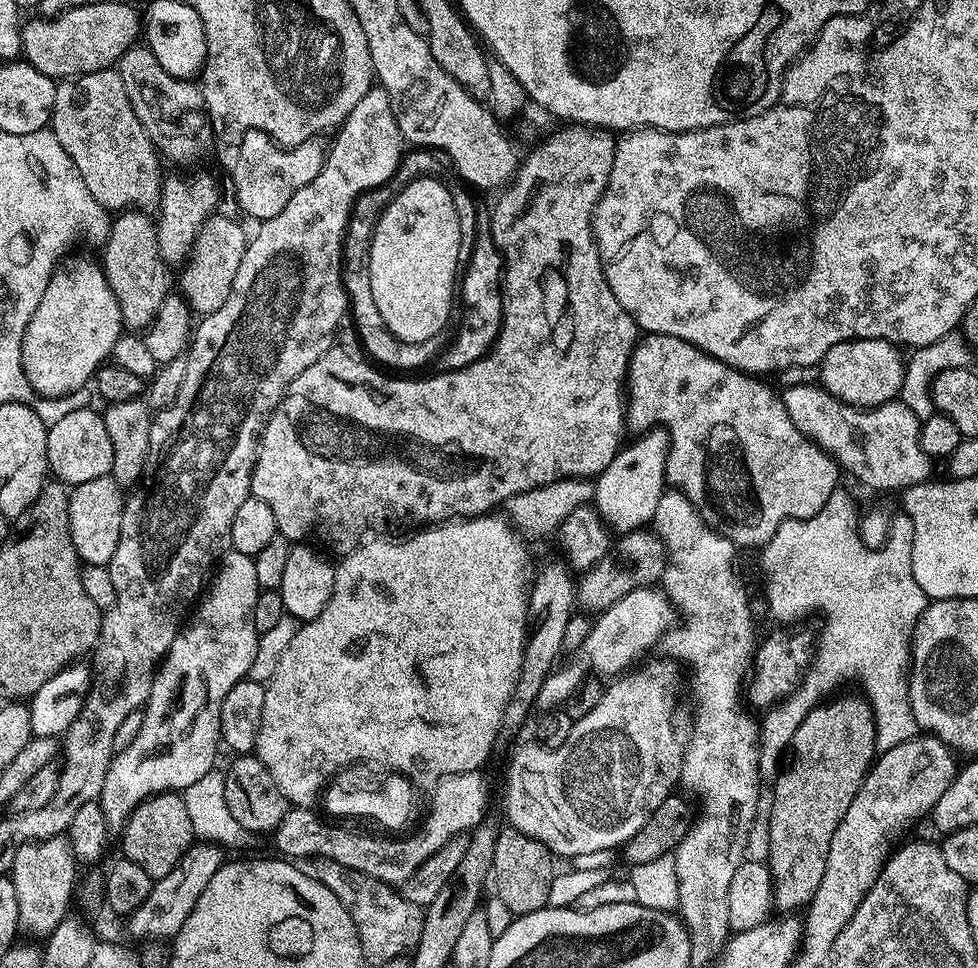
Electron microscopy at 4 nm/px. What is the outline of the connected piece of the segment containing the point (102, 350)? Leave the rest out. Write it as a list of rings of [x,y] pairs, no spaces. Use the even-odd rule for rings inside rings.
[[[71,260],[61,263],[53,272],[46,286],[46,294],[42,294],[42,302],[38,302],[38,310],[34,310],[22,338],[20,361],[28,384],[40,398],[59,398],[79,392],[111,357],[114,342],[118,342],[118,338],[125,331],[118,298],[114,298],[114,290],[110,290],[103,267],[97,261],[95,264],[92,260]]]

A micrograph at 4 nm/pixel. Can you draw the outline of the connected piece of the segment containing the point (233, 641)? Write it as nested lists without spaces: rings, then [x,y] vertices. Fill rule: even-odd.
[[[229,550],[220,557],[218,564],[219,568],[221,567],[220,573],[218,568],[211,577],[210,587],[207,589],[208,597],[206,592],[203,599],[195,605],[196,617],[193,618],[192,625],[190,620],[187,627],[176,633],[170,650],[161,659],[156,674],[152,677],[152,689],[148,695],[148,703],[142,709],[141,729],[138,730],[137,737],[130,746],[113,755],[112,765],[106,774],[106,782],[102,782],[98,802],[102,806],[102,814],[106,814],[109,833],[123,833],[132,812],[142,801],[149,800],[159,792],[183,793],[185,788],[198,782],[202,774],[213,771],[216,747],[219,749],[222,744],[220,739],[222,698],[230,694],[230,686],[247,677],[260,641],[254,626],[254,602],[262,591],[258,574],[254,570],[253,557]]]

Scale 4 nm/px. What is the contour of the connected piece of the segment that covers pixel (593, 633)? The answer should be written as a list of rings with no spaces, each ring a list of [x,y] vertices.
[[[652,586],[630,590],[630,594],[618,598],[618,602],[611,604],[591,621],[582,656],[588,659],[589,666],[600,676],[616,678],[627,673],[647,648],[661,643],[664,633],[670,628],[668,612],[670,601],[663,591]]]

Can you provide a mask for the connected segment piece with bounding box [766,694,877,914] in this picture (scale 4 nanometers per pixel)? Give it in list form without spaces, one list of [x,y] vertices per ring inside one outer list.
[[[837,695],[827,702],[817,704],[815,708],[810,710],[810,714],[806,714],[806,718],[802,718],[798,730],[794,730],[794,738],[790,745],[792,761],[789,762],[788,769],[786,769],[786,764],[783,771],[775,777],[775,780],[777,780],[776,785],[772,788],[772,805],[768,808],[768,857],[766,857],[766,863],[768,873],[772,875],[772,907],[777,913],[780,911],[784,912],[780,914],[792,914],[795,913],[792,912],[795,908],[800,908],[799,910],[807,909],[808,903],[814,898],[814,894],[822,882],[822,874],[826,874],[826,854],[830,854],[830,838],[834,838],[834,830],[838,830],[838,822],[842,822],[842,814],[846,814],[846,806],[850,806],[850,802],[854,802],[854,794],[858,794],[860,784],[864,781],[864,775],[874,763],[874,755],[877,753],[876,719],[872,714],[872,707],[868,705],[868,701],[864,699],[863,695],[855,695]]]

